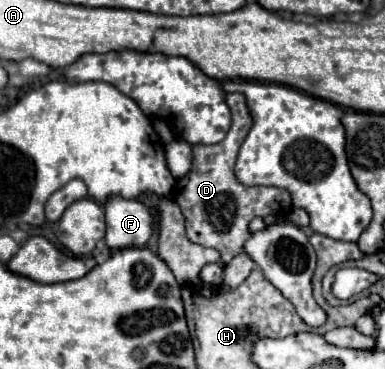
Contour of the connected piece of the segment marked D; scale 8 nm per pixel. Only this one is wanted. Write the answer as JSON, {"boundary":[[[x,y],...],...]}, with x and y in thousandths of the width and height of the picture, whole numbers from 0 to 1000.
{"boundary":[[[595,252],[590,285],[605,312],[605,339],[590,371],[558,393],[501,393],[501,458],[491,474],[465,485],[449,512],[449,539],[470,561],[470,577],[481,588],[486,648],[496,659],[564,675],[574,686],[579,713],[595,713],[610,691],[631,680],[631,659],[652,637],[647,599],[657,588],[714,583],[714,556],[719,556],[719,572],[730,572],[730,588],[745,583],[745,561],[751,572],[761,566],[756,534],[740,512],[636,507],[610,485],[610,469],[605,469],[610,431],[642,355],[657,339],[657,322],[647,312],[636,263],[626,252]]]}

